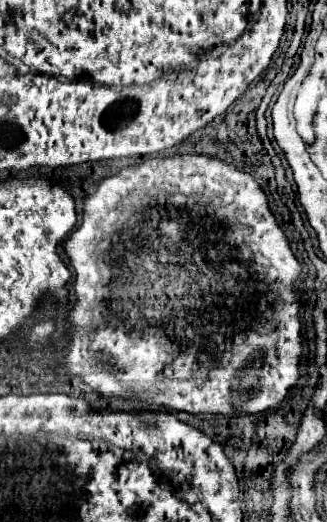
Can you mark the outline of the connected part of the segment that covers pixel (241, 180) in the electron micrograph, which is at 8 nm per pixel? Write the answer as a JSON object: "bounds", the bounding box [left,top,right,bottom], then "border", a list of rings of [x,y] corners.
{"bounds":[57,155,303,415],"border":[[[173,155],[173,157],[151,157],[139,165],[121,169],[117,175],[103,177],[97,183],[95,193],[83,199],[83,221],[81,225],[61,243],[69,267],[75,273],[75,305],[69,313],[71,333],[67,335],[67,355],[61,359],[57,373],[81,377],[97,395],[105,397],[109,403],[113,399],[133,399],[133,397],[153,397],[157,393],[157,405],[151,409],[169,409],[185,413],[205,413],[205,415],[255,415],[263,411],[275,411],[291,387],[297,385],[301,377],[299,361],[303,353],[301,345],[301,321],[299,307],[301,299],[293,283],[301,273],[301,265],[291,253],[289,241],[281,231],[277,219],[273,217],[267,195],[261,185],[245,171],[207,155]]]}

